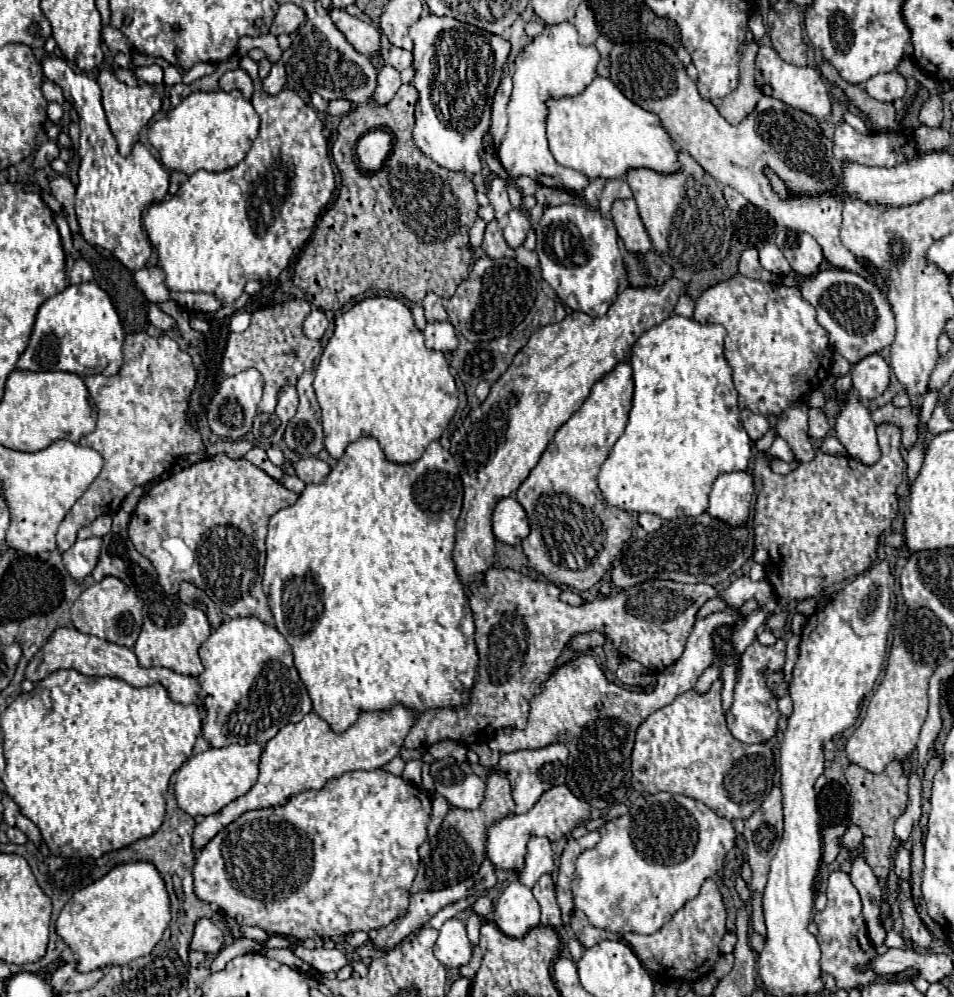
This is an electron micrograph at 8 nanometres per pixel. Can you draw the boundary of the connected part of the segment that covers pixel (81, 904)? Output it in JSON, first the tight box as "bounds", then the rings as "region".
{"bounds":[56,861,170,973],"region":[[[136,861],[114,867],[96,883],[74,893],[56,921],[56,933],[76,955],[78,971],[88,973],[148,955],[168,923],[170,901],[158,869],[152,863]]]}

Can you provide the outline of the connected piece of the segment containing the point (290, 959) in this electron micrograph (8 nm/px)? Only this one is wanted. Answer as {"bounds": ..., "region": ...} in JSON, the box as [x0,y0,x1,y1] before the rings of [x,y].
{"bounds":[264,949,306,971],"region":[[[268,949],[264,953],[268,957],[272,957],[272,959],[276,959],[276,961],[282,961],[284,965],[288,965],[288,967],[292,967],[296,971],[306,971],[306,963],[302,959],[298,959],[292,949]]]}

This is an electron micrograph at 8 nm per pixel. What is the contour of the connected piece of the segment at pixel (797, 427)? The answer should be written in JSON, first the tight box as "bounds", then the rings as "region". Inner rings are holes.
{"bounds":[776,405,814,463],"region":[[[792,405],[776,419],[776,431],[784,437],[800,463],[814,459],[814,449],[808,437],[808,405]]]}

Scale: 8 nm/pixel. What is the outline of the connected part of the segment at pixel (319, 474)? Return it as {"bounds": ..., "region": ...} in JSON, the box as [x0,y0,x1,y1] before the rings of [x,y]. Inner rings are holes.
{"bounds":[296,457,332,483],"region":[[[302,457],[298,463],[296,463],[296,475],[306,483],[322,483],[326,479],[326,475],[330,473],[332,465],[328,461],[322,461],[318,457]]]}

